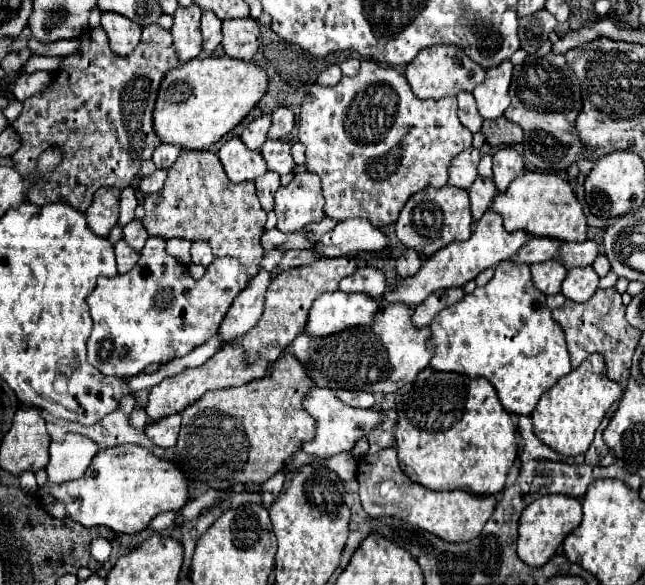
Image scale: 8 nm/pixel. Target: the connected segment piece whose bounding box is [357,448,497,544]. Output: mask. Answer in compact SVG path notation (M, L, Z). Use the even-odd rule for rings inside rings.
M385 448L377 454L363 456L357 466L357 482L359 482L359 496L361 506L369 516L397 516L413 526L419 526L425 532L439 536L445 542L469 542L483 530L485 522L491 518L495 510L493 496L475 496L465 490L451 490L451 492L433 492L415 482L397 490L397 486L389 486L387 480L409 480L397 462L397 450Z

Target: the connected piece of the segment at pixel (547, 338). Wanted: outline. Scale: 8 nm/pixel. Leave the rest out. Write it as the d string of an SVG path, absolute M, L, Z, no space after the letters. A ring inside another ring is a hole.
M509 260L499 264L495 268L495 276L485 286L477 286L461 302L443 308L443 312L439 312L439 316L435 316L431 322L431 330L431 342L435 346L435 354L429 362L431 370L457 372L471 378L487 378L495 386L503 408L519 416L529 416L535 410L541 394L547 392L561 376L571 372L563 328L559 328L559 324L551 318L545 296L535 290L527 264L513 264Z

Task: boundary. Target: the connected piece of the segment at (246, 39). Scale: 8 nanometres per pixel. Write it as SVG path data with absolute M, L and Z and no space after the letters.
M237 18L223 20L223 50L231 58L251 60L261 46L261 30L257 20Z

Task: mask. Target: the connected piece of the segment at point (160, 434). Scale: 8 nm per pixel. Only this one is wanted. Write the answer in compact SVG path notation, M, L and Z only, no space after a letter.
M173 414L159 422L149 422L147 436L161 448L173 448L179 434L179 426L181 426L181 414Z

